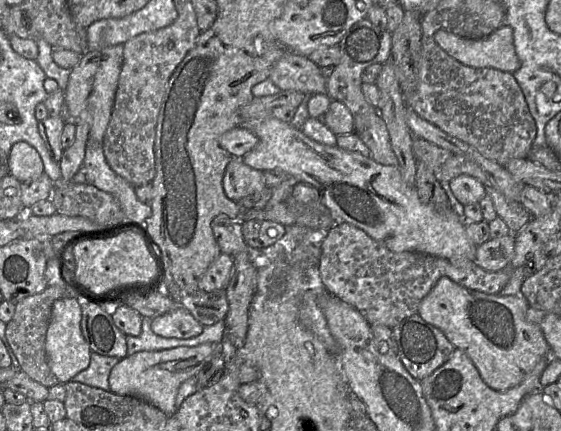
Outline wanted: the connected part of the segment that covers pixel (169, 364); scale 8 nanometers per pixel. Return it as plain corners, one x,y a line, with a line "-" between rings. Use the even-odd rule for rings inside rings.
204,343
194,347
180,346
160,351
142,351
121,359
109,375
110,391
143,399
166,415
176,412
176,396
180,385
197,372
217,353
218,346

